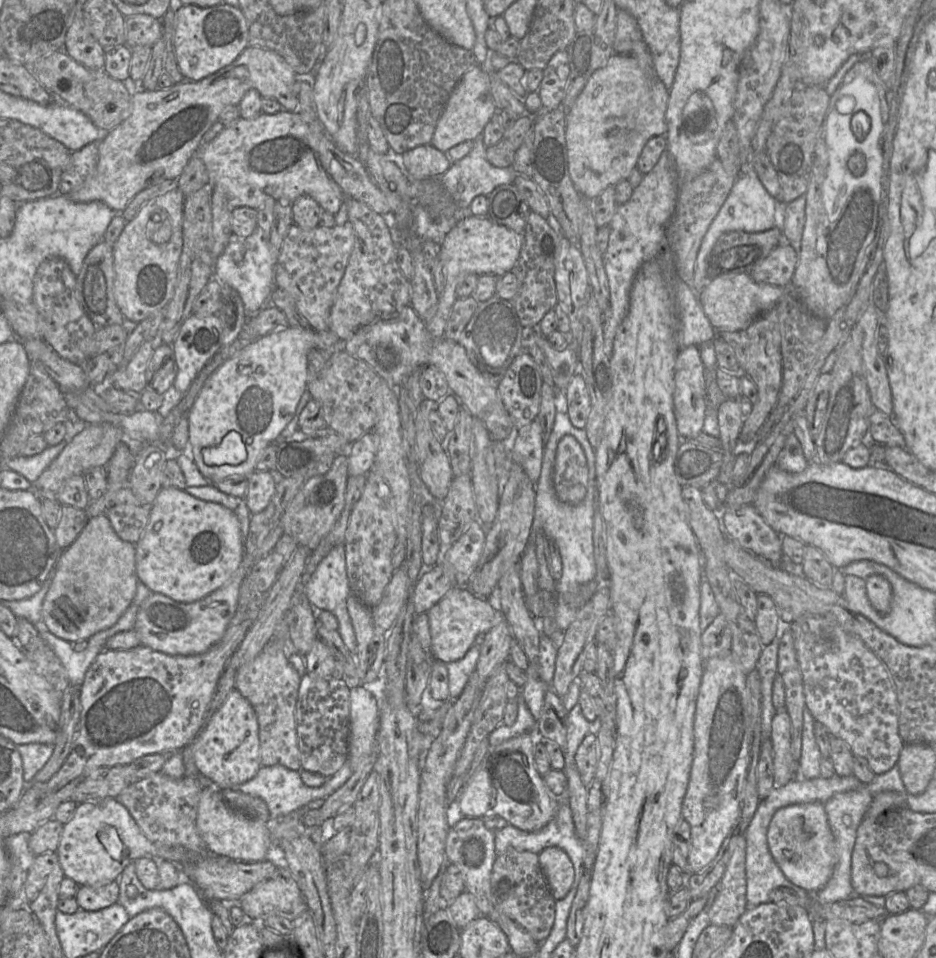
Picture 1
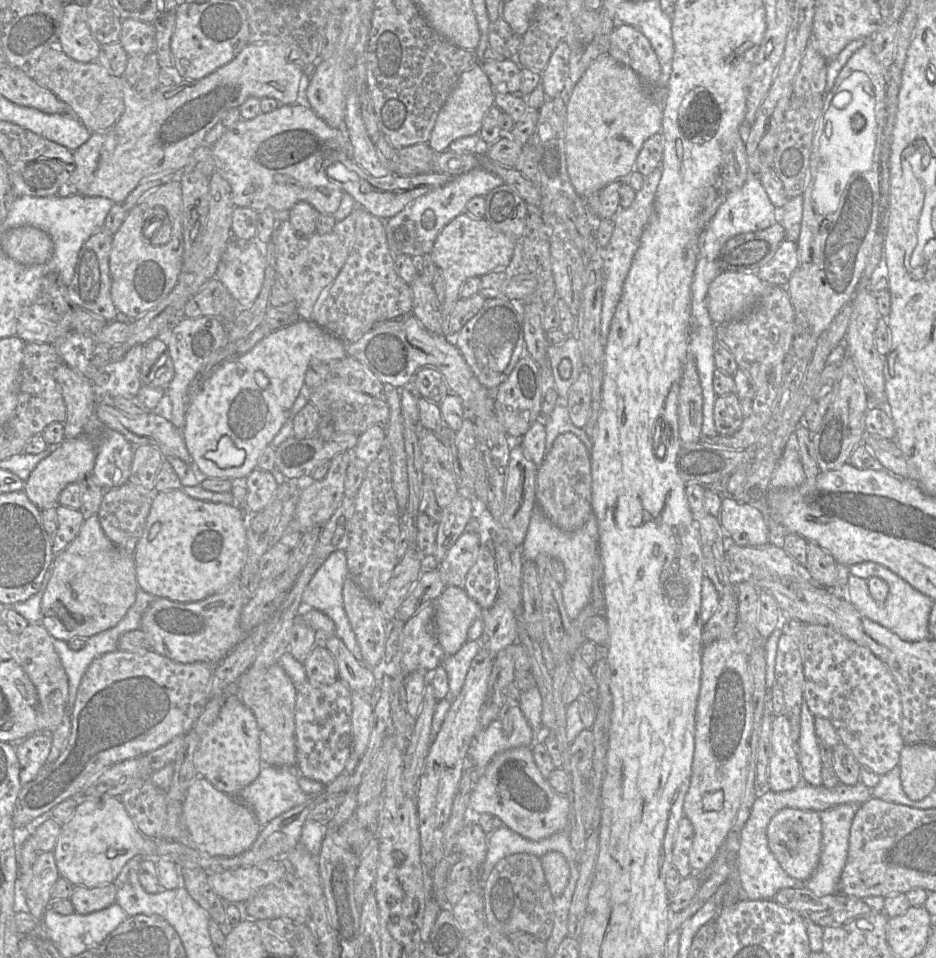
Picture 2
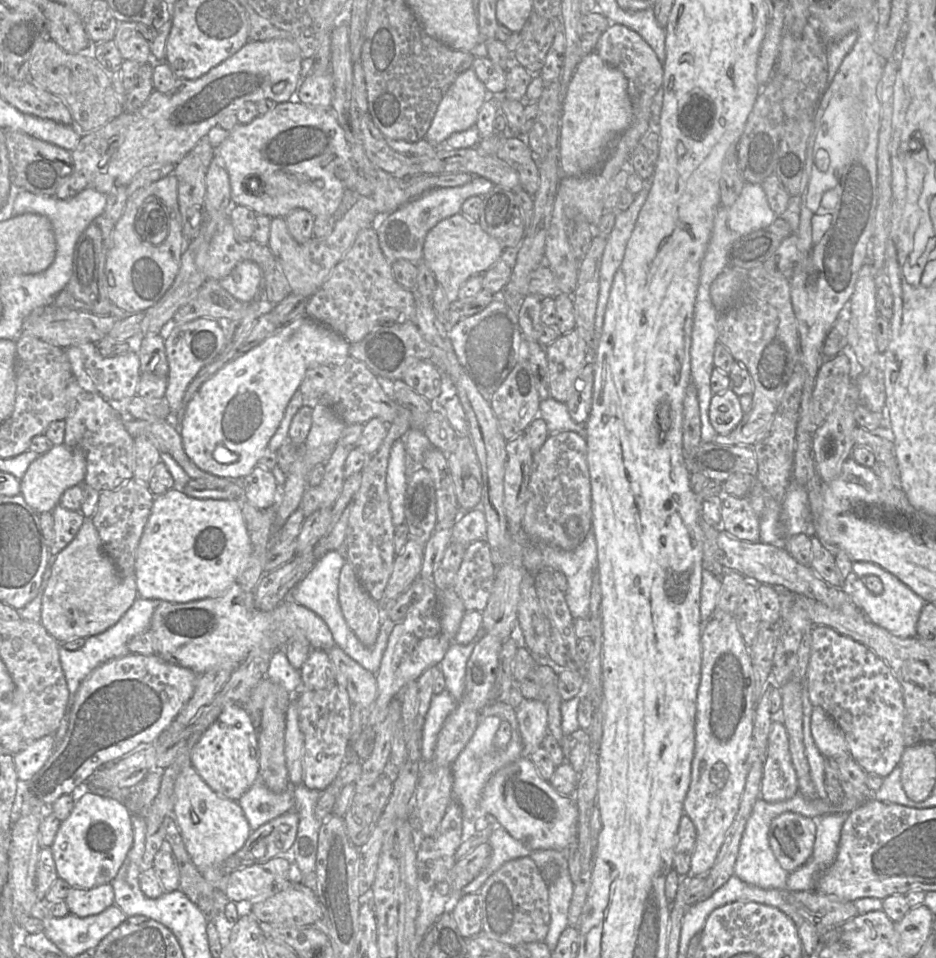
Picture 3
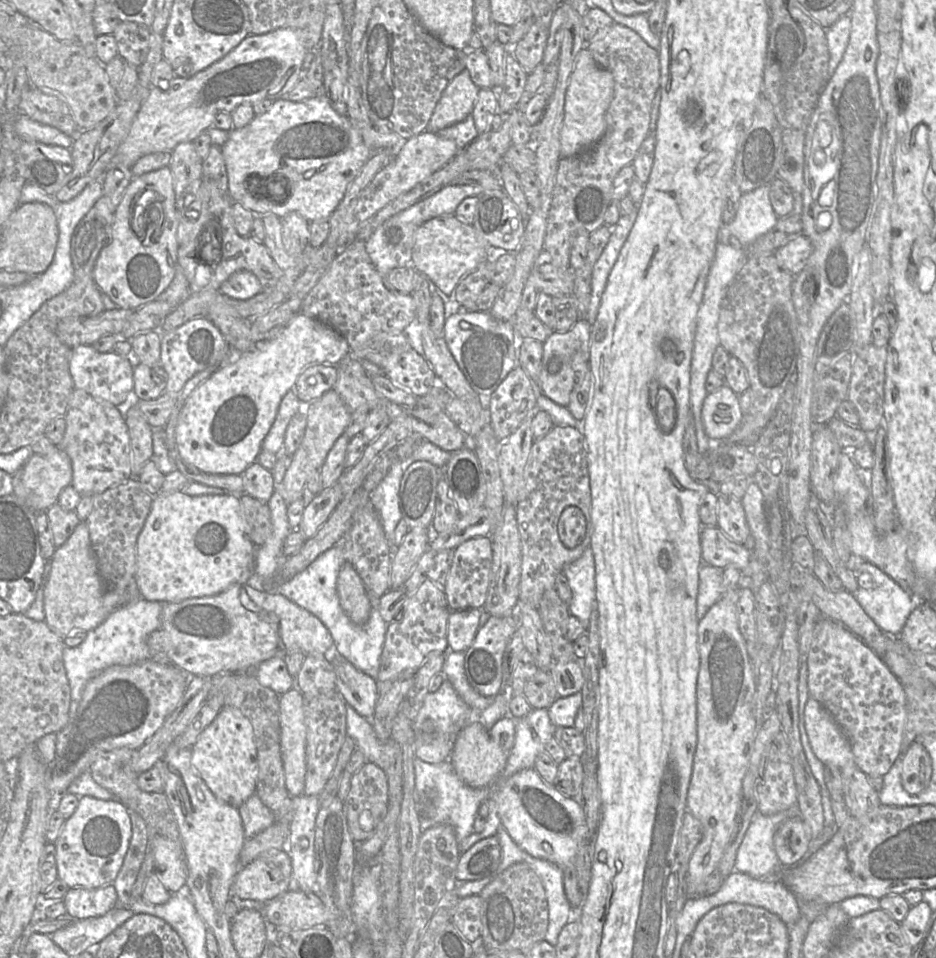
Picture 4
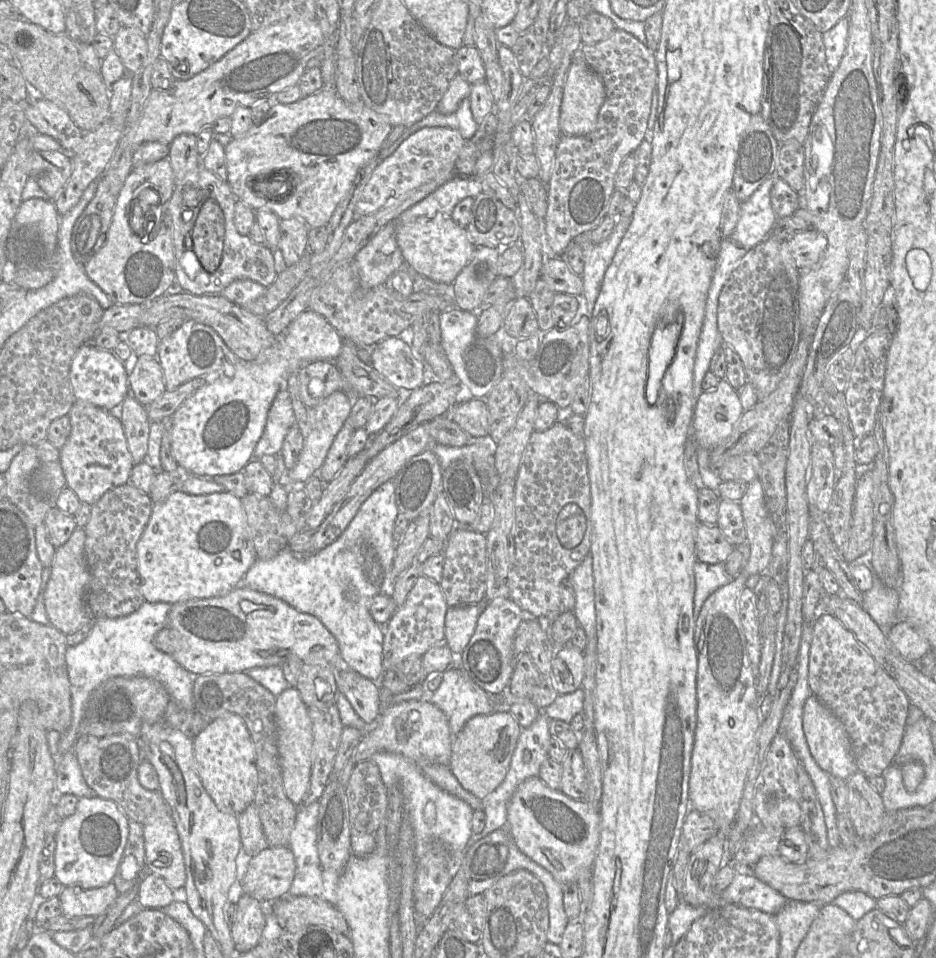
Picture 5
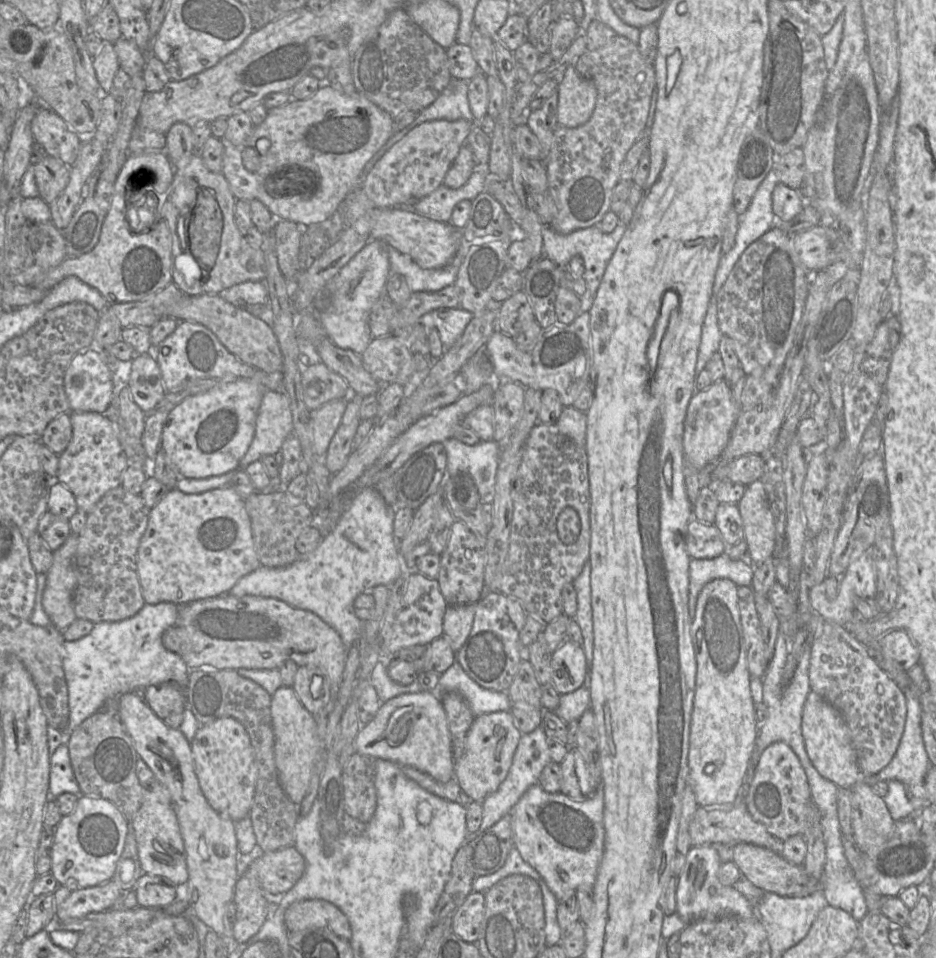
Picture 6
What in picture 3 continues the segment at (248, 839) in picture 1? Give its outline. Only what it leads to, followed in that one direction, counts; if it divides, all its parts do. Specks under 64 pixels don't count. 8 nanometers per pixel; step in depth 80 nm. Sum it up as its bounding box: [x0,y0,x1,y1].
[174,765,252,892]

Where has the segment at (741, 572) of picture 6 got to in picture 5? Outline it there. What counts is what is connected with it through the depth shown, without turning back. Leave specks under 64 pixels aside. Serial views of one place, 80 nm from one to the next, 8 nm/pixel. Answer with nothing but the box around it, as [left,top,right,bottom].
[693,561,733,619]

